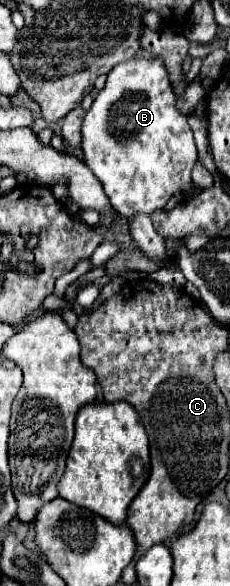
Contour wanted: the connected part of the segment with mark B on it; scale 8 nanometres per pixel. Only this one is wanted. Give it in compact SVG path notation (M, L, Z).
M134 57L130 61L118 63L110 73L106 87L98 93L92 103L92 109L86 113L82 123L82 151L84 161L96 179L102 183L104 193L108 195L112 207L124 215L136 215L140 211L154 213L162 209L168 199L178 191L190 191L192 179L190 171L198 159L194 137L186 117L176 109L174 89L164 67L162 59Z

